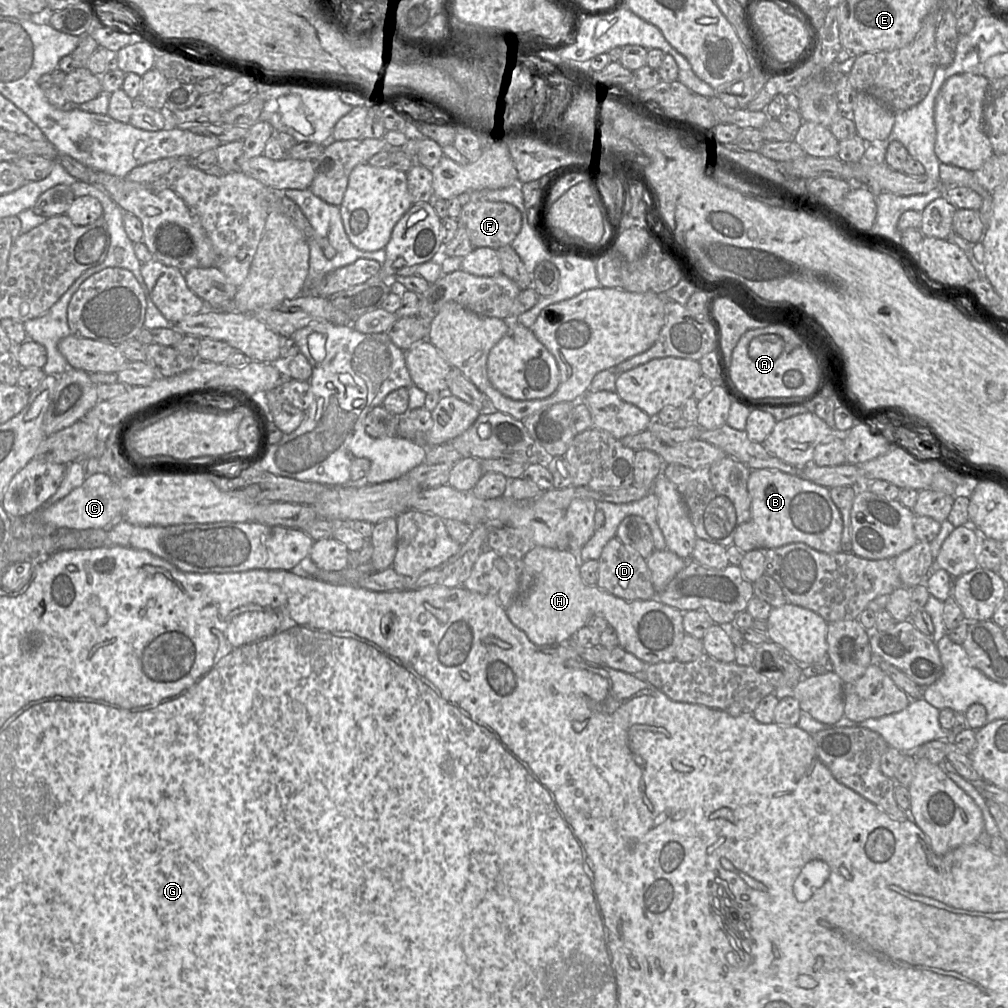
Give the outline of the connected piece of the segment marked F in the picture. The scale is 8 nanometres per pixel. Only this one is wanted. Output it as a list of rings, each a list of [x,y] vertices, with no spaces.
[[[470,200],[457,220],[458,227],[465,227],[473,248],[511,245],[522,226],[518,208],[501,201]]]

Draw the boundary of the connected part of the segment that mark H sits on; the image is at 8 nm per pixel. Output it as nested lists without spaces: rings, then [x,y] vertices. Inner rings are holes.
[[[534,546],[522,558],[521,592],[506,609],[511,622],[522,630],[537,645],[564,643],[583,626],[587,626],[593,615],[602,616],[617,633],[619,644],[627,652],[647,664],[675,660],[676,650],[686,632],[683,628],[683,612],[666,605],[657,598],[626,600],[617,597],[597,585],[587,585],[580,576],[580,560],[576,552],[544,546]]]

